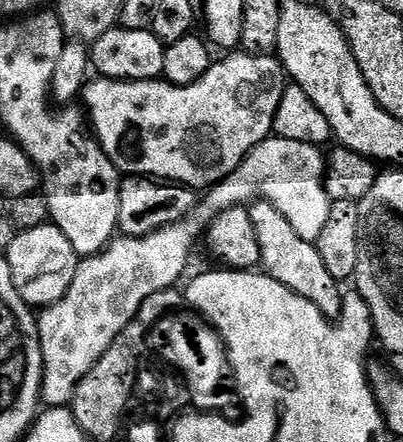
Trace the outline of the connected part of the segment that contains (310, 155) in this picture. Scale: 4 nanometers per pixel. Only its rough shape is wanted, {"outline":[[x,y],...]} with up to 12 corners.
{"outline":[[265,139],[185,219],[119,234],[37,316],[41,402],[76,385],[224,209],[263,199],[317,244],[332,202],[312,143]]}

